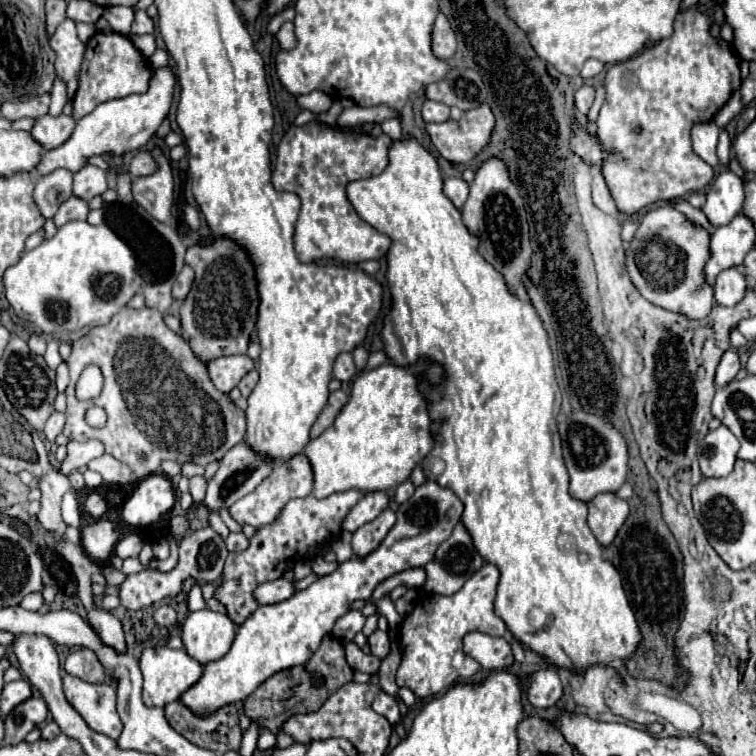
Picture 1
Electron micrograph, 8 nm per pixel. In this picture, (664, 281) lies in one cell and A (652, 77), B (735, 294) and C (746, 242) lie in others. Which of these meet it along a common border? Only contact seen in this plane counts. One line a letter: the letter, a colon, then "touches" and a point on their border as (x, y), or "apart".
A: touches (654, 205)
B: touches (713, 294)
C: touches (707, 261)

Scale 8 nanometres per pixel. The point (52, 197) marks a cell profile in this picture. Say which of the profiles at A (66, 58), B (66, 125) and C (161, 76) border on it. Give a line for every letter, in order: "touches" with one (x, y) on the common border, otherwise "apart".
A: apart
B: apart
C: touches (56, 169)

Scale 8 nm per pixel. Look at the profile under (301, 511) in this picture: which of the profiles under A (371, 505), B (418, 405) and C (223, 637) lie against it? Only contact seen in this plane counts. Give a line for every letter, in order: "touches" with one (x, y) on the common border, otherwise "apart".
A: touches (348, 512)
B: touches (337, 492)
C: touches (231, 619)

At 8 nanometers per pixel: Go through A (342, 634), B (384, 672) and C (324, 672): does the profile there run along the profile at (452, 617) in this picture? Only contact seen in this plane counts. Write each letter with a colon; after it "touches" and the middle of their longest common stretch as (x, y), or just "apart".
A: apart
B: touches (396, 672)
C: apart

